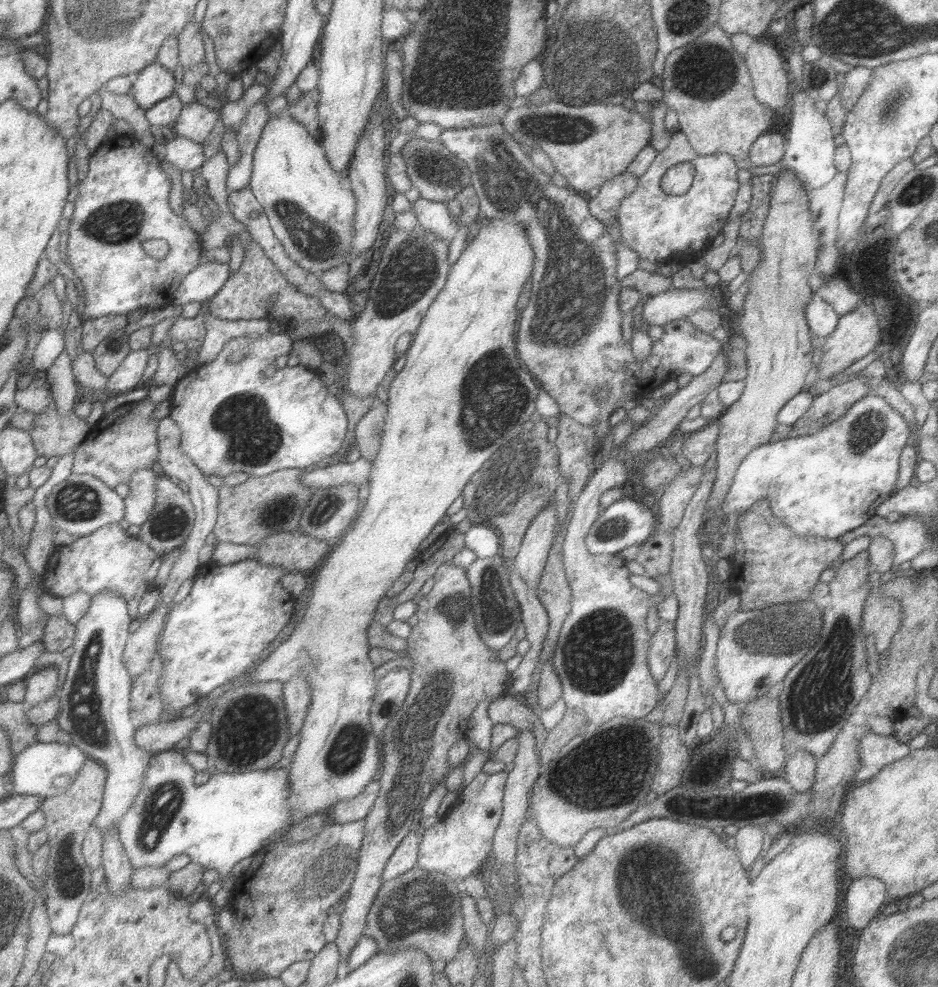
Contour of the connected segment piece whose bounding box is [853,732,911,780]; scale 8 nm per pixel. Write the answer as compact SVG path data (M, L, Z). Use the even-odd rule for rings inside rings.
M867 734L861 740L859 758L861 766L853 774L853 780L869 780L873 774L877 774L883 766L897 762L905 756L909 756L909 748L903 742L897 742L895 736L879 736L879 734Z

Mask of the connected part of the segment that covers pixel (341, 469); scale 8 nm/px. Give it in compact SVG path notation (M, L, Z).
M361 458L357 462L335 462L335 464L323 464L319 468L307 470L307 476L303 482L311 486L313 490L319 488L331 488L331 486L345 486L345 484L365 484L373 478L373 462Z

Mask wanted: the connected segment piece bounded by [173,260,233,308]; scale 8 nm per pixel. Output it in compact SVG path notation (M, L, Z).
M207 262L201 264L189 278L183 280L183 284L177 290L177 300L173 302L175 308L185 306L185 304L203 304L205 300L213 300L221 288L227 284L231 278L231 268L229 264L217 264L217 262Z

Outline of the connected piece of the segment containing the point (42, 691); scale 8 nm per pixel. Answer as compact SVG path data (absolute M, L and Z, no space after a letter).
M49 666L49 668L41 668L37 672L33 672L27 680L27 694L25 694L25 704L27 706L39 706L51 700L51 696L57 696L57 688L59 688L59 670L57 666Z

